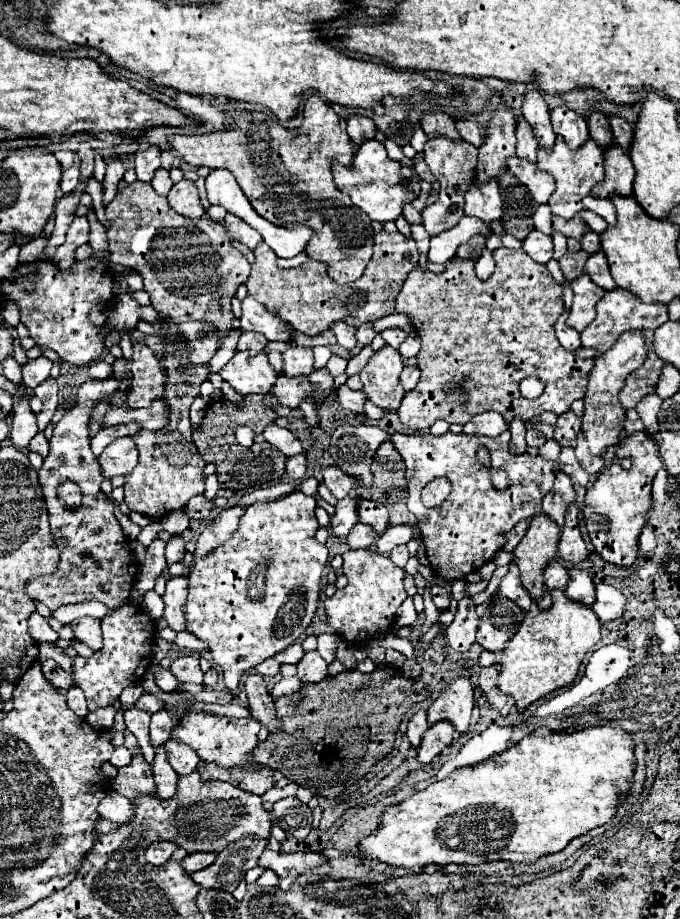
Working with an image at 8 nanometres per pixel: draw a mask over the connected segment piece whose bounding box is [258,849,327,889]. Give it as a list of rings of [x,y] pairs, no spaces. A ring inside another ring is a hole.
[[[265,849],[265,853],[258,860],[258,865],[265,869],[273,870],[279,877],[278,887],[280,889],[289,889],[295,881],[295,877],[311,867],[323,865],[327,859],[321,853],[313,851],[299,851],[296,853],[280,853]]]

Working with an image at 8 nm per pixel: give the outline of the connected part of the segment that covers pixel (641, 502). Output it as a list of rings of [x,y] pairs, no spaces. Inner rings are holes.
[[[635,431],[621,439],[621,443],[615,447],[615,457],[601,469],[593,485],[587,489],[583,519],[595,551],[609,563],[627,567],[635,561],[637,539],[647,523],[645,513],[651,507],[651,481],[661,467],[663,463],[657,439],[647,431]],[[623,459],[631,461],[631,469],[621,467]]]

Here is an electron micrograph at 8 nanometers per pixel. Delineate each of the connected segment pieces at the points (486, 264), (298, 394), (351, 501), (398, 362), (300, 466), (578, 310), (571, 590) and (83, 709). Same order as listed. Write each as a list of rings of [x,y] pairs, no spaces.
[[[485,249],[481,253],[481,257],[477,259],[477,265],[475,265],[475,271],[477,271],[477,277],[479,279],[487,279],[495,269],[495,261],[493,261],[493,255],[489,249]]]
[[[277,375],[277,383],[273,385],[273,395],[281,405],[295,409],[299,407],[303,397],[311,395],[311,383],[307,381],[305,375],[299,375],[299,377]]]
[[[351,493],[349,497],[337,501],[335,505],[335,513],[331,515],[331,533],[335,537],[347,537],[349,531],[355,527],[357,523],[357,495]]]
[[[385,345],[373,353],[369,363],[361,369],[361,383],[365,395],[381,409],[395,411],[405,395],[399,385],[403,357],[397,349]]]
[[[295,455],[295,457],[289,457],[287,459],[287,467],[285,467],[285,473],[291,477],[291,479],[303,479],[305,477],[305,469],[307,469],[307,459],[305,455]]]
[[[581,275],[571,281],[573,287],[573,307],[567,319],[567,325],[575,331],[583,331],[595,319],[595,303],[605,295],[605,289],[597,287],[589,275]]]
[[[571,567],[569,569],[569,583],[565,587],[565,595],[569,599],[579,601],[579,603],[591,605],[595,601],[595,585],[593,585],[589,573],[583,569]]]
[[[71,687],[67,691],[67,705],[79,717],[85,717],[89,713],[87,711],[87,703],[85,703],[85,695],[83,695],[83,691],[79,687]]]

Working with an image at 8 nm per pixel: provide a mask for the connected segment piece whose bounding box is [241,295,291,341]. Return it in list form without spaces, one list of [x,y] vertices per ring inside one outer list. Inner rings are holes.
[[[251,295],[241,301],[241,329],[243,331],[259,331],[269,341],[291,341],[289,325],[279,317],[271,315],[261,303],[257,303]]]

